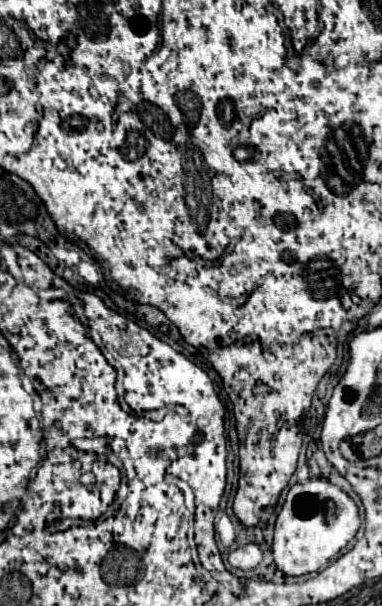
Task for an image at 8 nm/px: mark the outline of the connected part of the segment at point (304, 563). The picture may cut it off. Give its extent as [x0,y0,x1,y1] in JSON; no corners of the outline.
[274,480,360,576]

